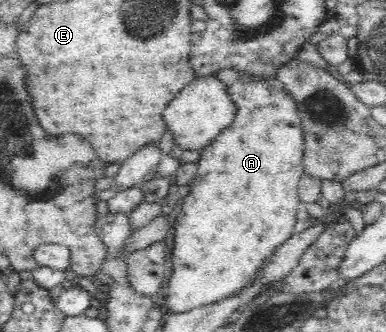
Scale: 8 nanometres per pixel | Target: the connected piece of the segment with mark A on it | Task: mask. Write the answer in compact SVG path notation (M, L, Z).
M242 72L242 78L240 78L240 80L236 80L236 83L228 84L226 86L226 93L230 95L230 99L232 99L234 105L236 105L236 114L232 120L232 124L230 124L228 128L224 128L224 130L202 150L200 160L197 162L198 170L196 176L190 184L190 192L188 196L184 198L182 210L180 210L180 214L178 214L178 218L176 218L176 224L174 226L176 235L175 240L171 244L173 272L169 279L166 294L161 297L161 301L169 307L169 313L186 312L199 306L206 306L213 302L218 302L218 300L222 298L234 296L236 292L240 292L242 288L246 288L246 286L252 284L252 278L269 262L276 248L294 235L298 205L301 203L299 200L300 179L305 173L303 165L305 140L298 105L293 99L291 92L285 88L281 82L277 80L270 81L270 79L264 79L264 77L257 76L257 74L249 74L249 72Z

